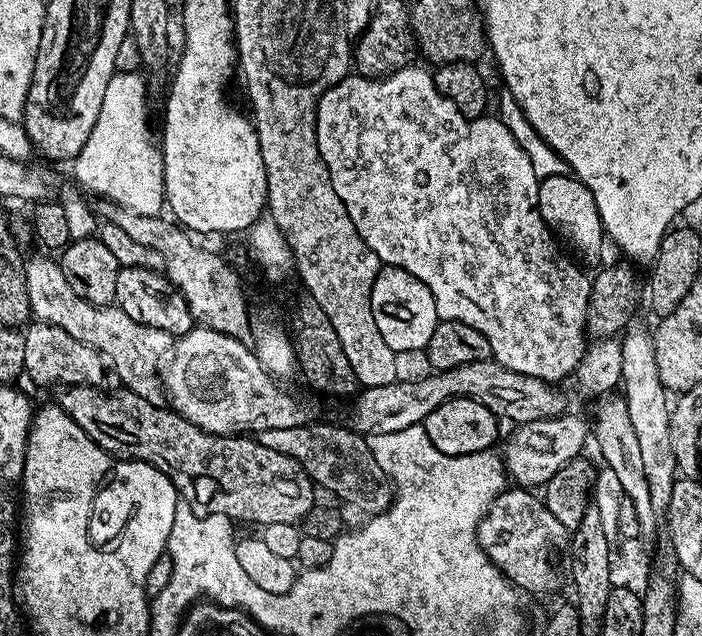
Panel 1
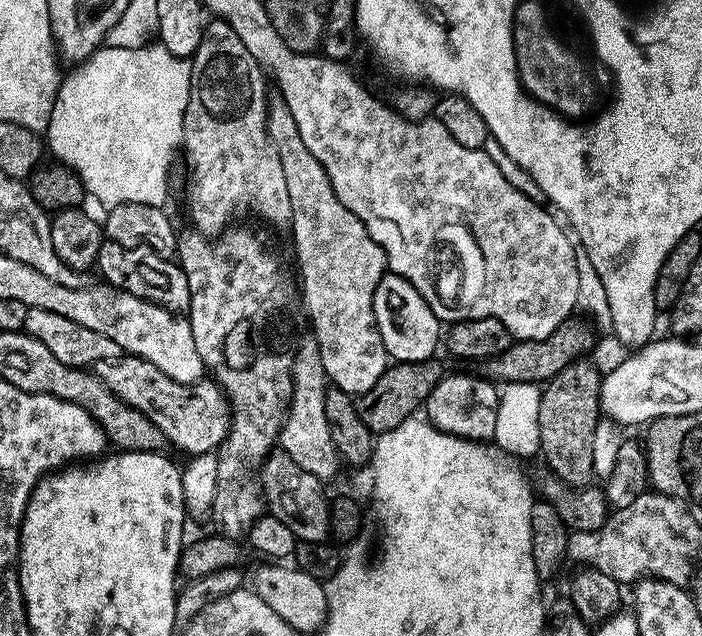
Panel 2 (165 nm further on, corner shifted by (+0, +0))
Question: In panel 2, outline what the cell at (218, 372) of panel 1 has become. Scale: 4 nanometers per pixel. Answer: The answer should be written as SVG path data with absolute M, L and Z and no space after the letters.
M121 355L119 360L103 360L94 365L96 377L122 402L134 406L158 430L162 430L165 441L169 445L188 452L193 457L204 453L211 453L219 449L220 443L228 436L232 425L232 410L228 397L220 389L220 385L211 378L196 381L195 384L174 382L158 366L146 362L137 356Z

